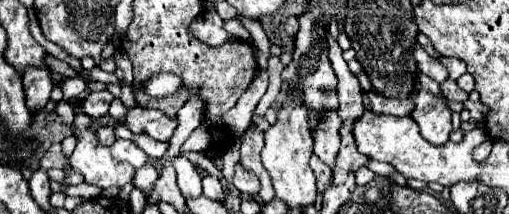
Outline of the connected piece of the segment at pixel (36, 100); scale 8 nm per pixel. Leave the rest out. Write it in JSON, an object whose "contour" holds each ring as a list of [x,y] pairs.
{"contour":[[[29,68],[23,72],[23,88],[29,110],[41,110],[51,96],[51,72],[41,68]]]}

